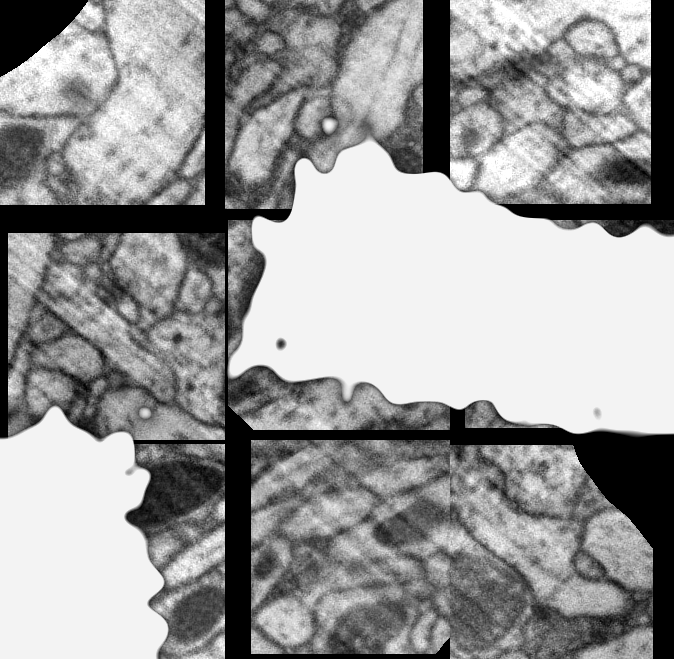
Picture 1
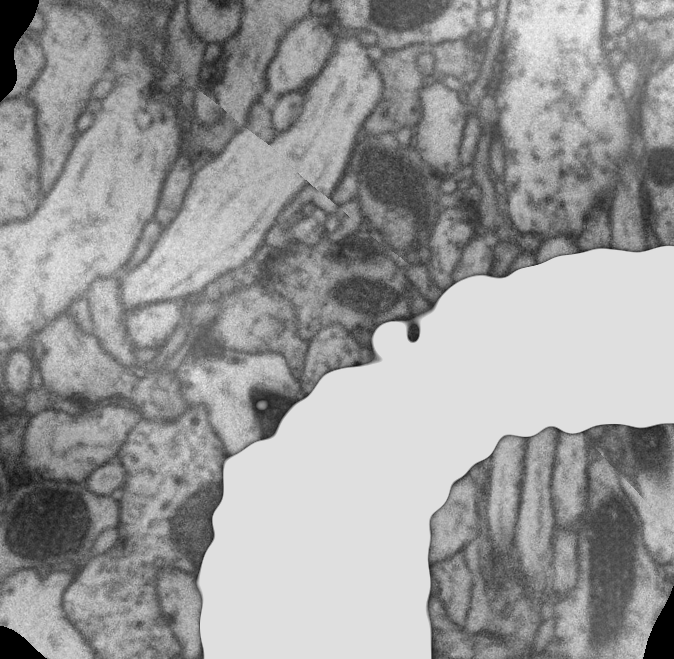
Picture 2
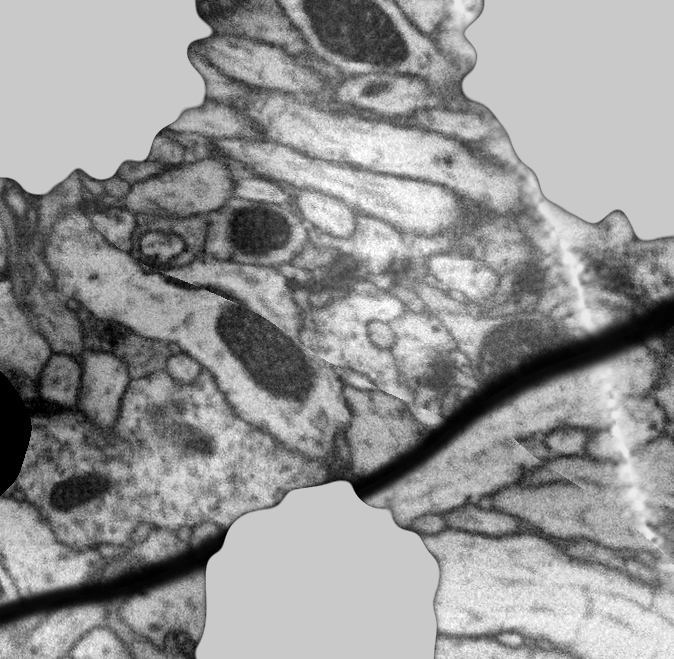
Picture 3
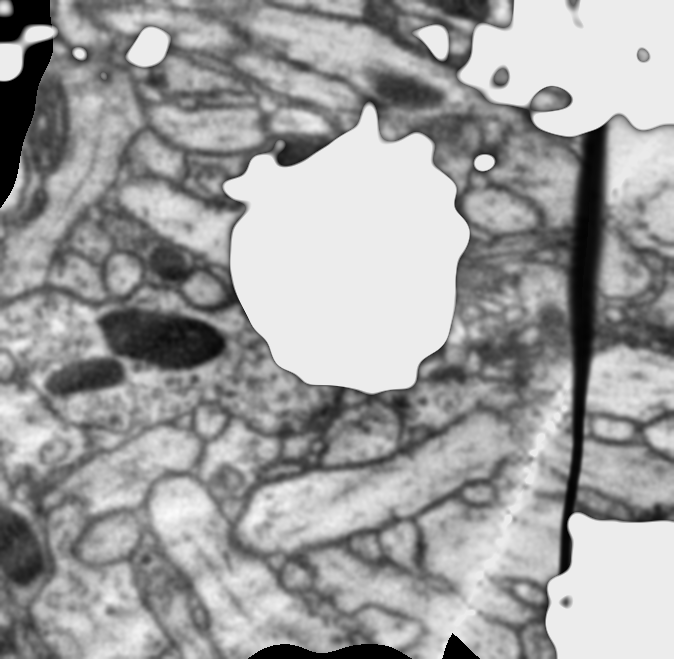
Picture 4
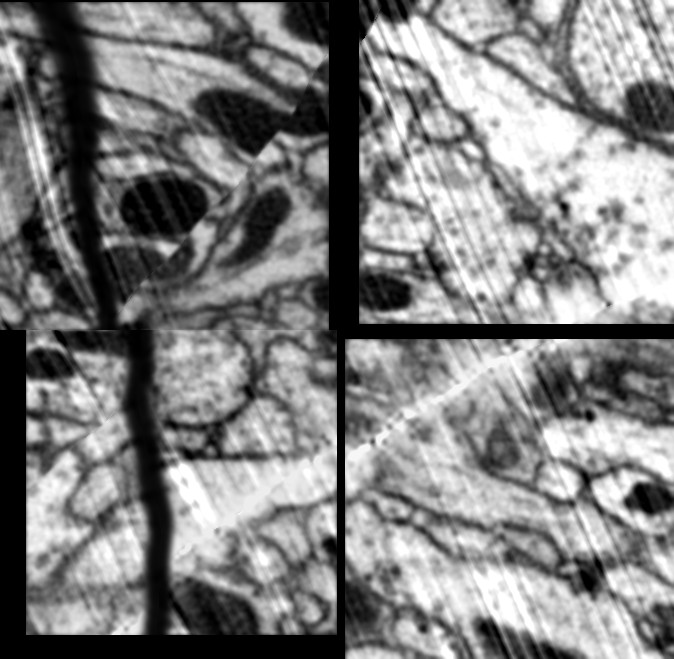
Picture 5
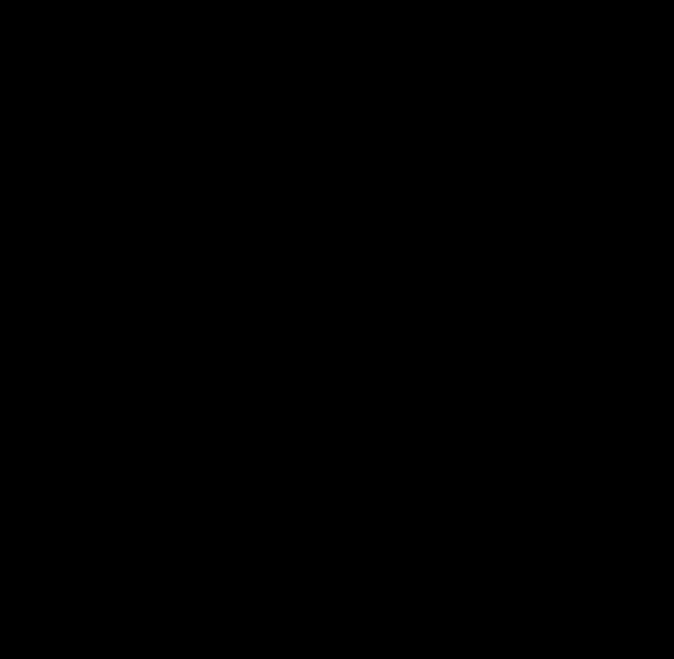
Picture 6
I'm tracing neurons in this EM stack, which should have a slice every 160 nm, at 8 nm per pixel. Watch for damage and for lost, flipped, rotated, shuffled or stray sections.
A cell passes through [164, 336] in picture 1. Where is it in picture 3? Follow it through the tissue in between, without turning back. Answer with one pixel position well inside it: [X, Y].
[178, 452]

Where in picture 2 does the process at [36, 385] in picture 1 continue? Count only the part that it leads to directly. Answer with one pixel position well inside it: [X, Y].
[151, 324]

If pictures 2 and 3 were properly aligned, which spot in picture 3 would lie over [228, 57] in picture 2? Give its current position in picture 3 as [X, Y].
[627, 536]

